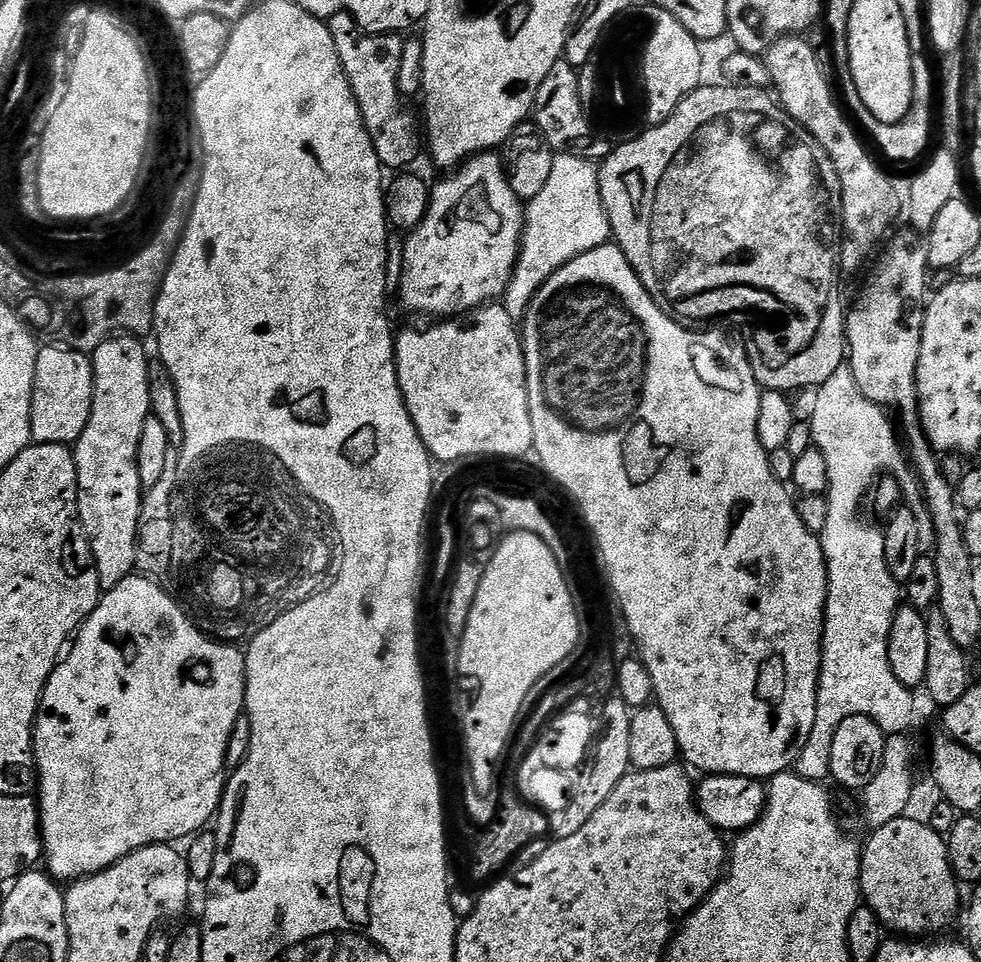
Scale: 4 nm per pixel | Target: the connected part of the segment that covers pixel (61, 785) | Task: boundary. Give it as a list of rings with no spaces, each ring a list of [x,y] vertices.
[[[127,576],[118,582],[118,586],[107,589],[101,595],[100,605],[84,619],[74,637],[74,643],[50,674],[44,687],[44,696],[40,699],[36,726],[32,730],[32,744],[36,747],[40,833],[44,839],[43,859],[46,864],[48,860],[46,871],[53,880],[75,882],[84,876],[93,876],[151,844],[175,845],[180,842],[176,840],[187,841],[197,832],[205,831],[215,821],[224,797],[227,747],[230,745],[234,724],[244,712],[248,681],[244,665],[245,653],[236,648],[239,647],[201,632],[171,595],[157,581],[149,580],[147,576]]]

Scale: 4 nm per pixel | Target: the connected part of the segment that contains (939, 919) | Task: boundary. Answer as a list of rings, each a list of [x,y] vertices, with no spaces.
[[[905,814],[897,820],[879,825],[876,832],[863,845],[860,853],[860,894],[863,903],[872,908],[885,929],[893,928],[893,933],[904,938],[932,938],[943,928],[948,928],[956,920],[956,911],[961,911],[960,888],[948,861],[948,845],[941,833],[935,832],[923,819],[911,820]]]

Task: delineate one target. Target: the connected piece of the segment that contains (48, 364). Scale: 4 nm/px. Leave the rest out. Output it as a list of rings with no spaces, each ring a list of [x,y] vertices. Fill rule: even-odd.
[[[67,346],[41,347],[36,354],[30,430],[34,444],[75,445],[92,413],[94,374],[91,359]]]

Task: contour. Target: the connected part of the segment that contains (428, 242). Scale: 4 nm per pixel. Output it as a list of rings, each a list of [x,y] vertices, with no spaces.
[[[495,151],[481,152],[478,156],[470,156],[461,163],[460,167],[451,173],[449,180],[440,180],[432,188],[430,206],[426,210],[426,218],[414,231],[407,233],[404,244],[404,265],[400,268],[400,300],[412,312],[421,312],[428,318],[455,318],[463,316],[474,308],[482,308],[493,302],[499,301],[508,289],[508,283],[512,277],[512,271],[516,265],[516,259],[520,253],[520,239],[524,233],[524,209],[525,205],[510,190],[510,182],[504,173],[504,161]]]

